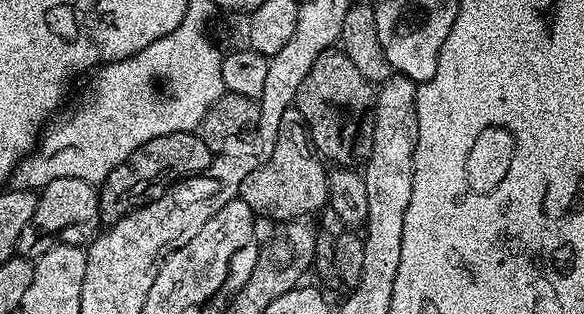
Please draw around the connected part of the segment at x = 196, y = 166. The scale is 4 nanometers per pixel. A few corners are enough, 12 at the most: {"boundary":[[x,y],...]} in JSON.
{"boundary":[[196,131],[139,146],[100,185],[102,225],[116,224],[148,188],[208,173]]}

